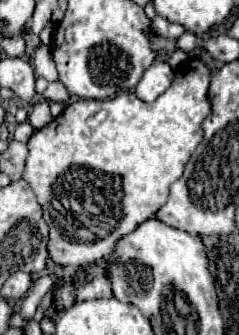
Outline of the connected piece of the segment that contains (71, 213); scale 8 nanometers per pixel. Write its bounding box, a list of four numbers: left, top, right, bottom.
[23,59,211,267]

